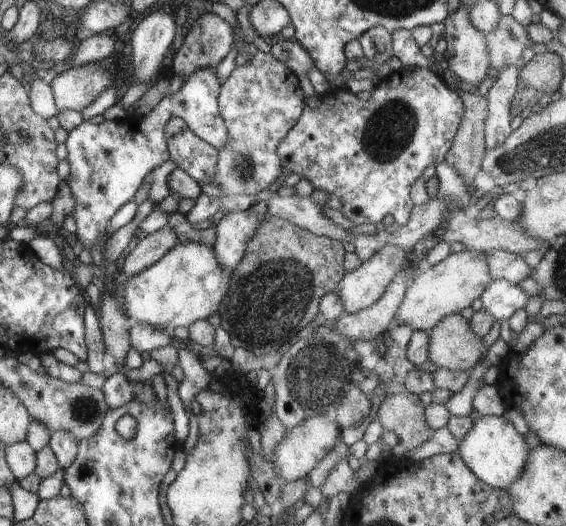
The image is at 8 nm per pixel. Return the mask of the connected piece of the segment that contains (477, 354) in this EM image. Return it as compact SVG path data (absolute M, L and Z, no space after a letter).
M461 314L445 316L429 335L428 356L437 368L471 370L486 355L484 341Z

